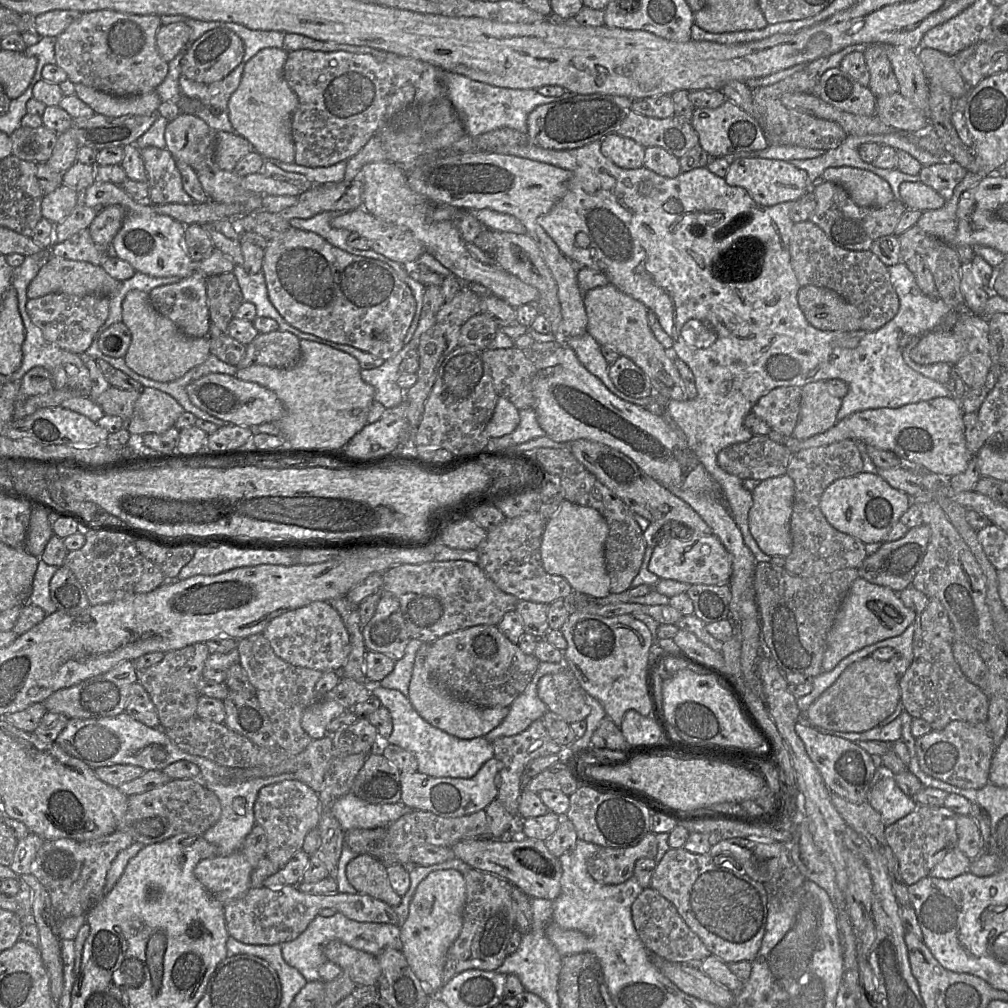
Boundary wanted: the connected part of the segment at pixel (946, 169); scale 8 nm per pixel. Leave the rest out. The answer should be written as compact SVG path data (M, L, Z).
M954 161L923 166L919 173L919 182L931 187L945 200L949 200L955 187L967 174L967 170Z

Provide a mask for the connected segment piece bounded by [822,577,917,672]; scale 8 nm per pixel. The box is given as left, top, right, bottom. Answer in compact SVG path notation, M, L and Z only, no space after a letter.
M857 577L843 600L829 631L822 661L822 672L832 670L843 658L865 646L900 635L916 619L916 613L907 608L898 593Z

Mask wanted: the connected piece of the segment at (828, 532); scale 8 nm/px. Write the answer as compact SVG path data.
M841 440L826 446L802 449L795 452L786 475L795 485L793 509L790 520L792 551L785 558L784 568L791 574L812 577L843 568L859 568L867 557L865 544L829 524L820 509L820 500L826 488L840 478L862 472L863 462L855 442Z

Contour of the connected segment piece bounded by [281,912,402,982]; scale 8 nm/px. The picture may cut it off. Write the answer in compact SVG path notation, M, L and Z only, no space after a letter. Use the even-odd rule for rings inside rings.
M337 912L331 917L323 917L319 914L297 938L282 943L282 957L287 964L296 968L307 982L320 980L318 969L327 960L323 949L332 940L339 940L352 948L371 953L376 957L387 948L402 950L400 927L398 925L358 922Z

